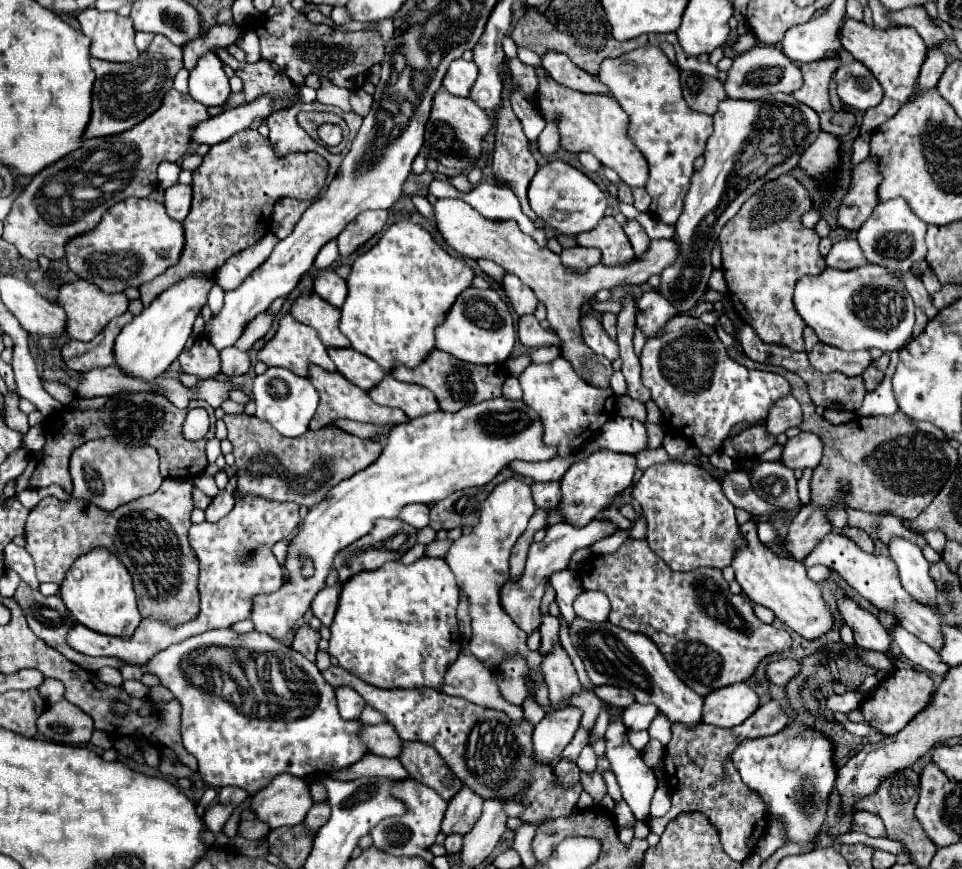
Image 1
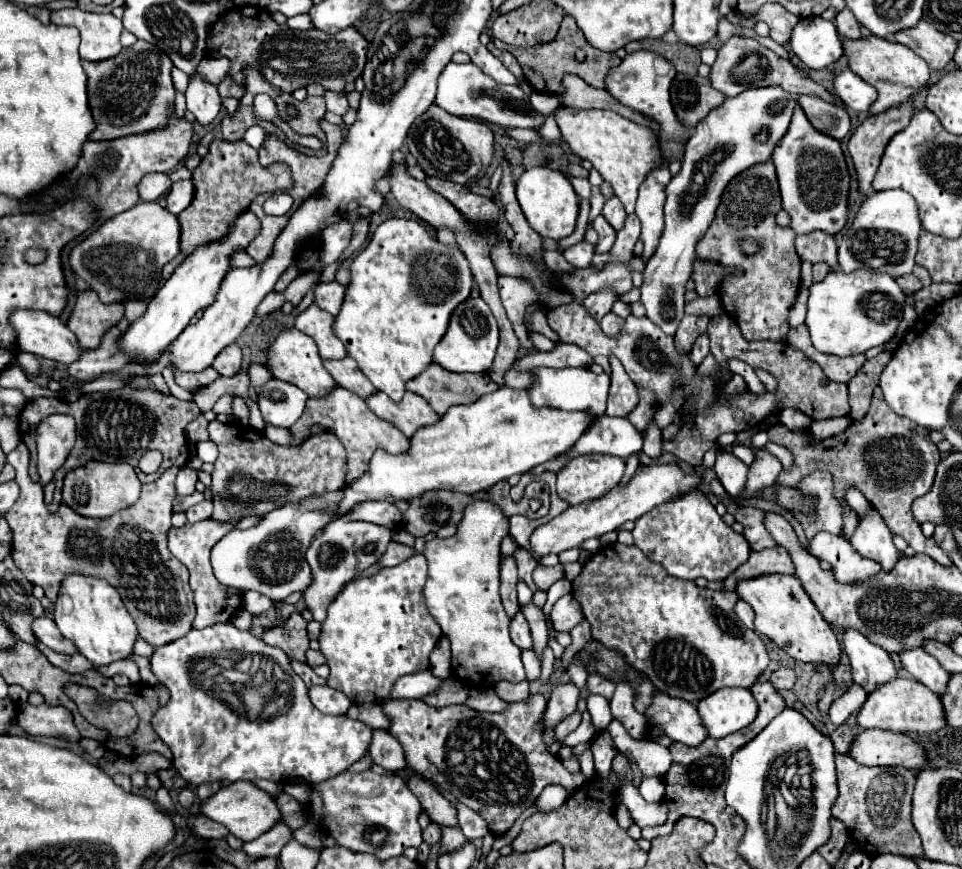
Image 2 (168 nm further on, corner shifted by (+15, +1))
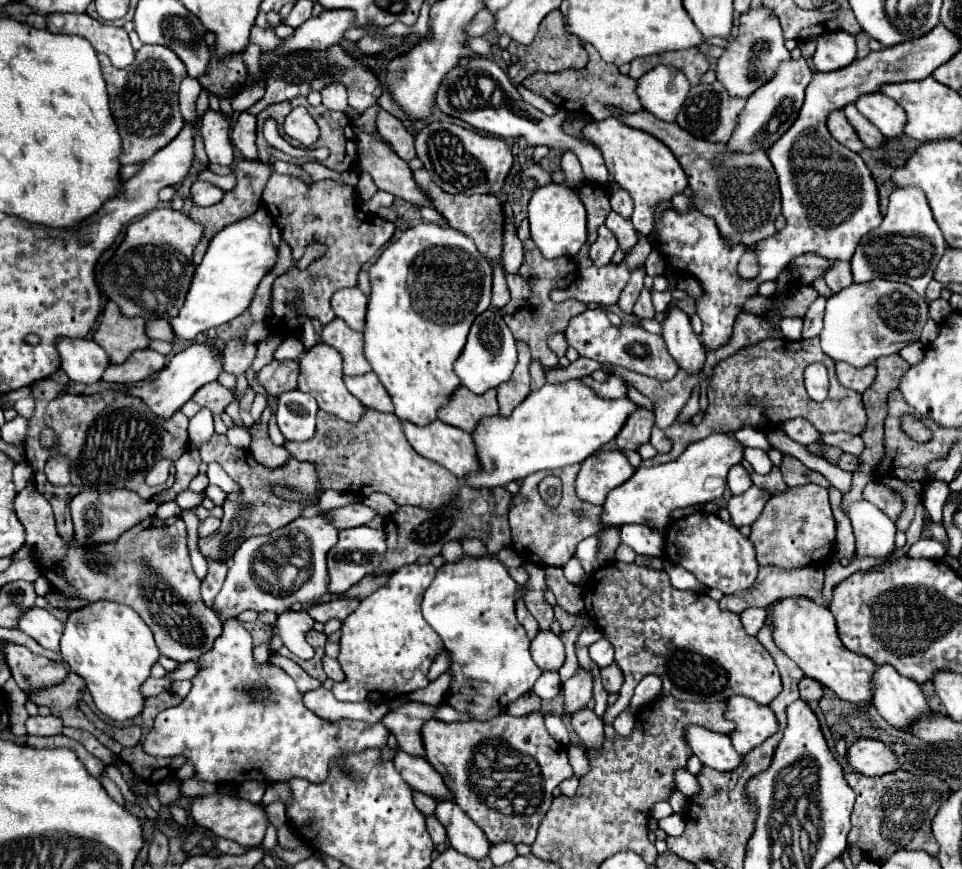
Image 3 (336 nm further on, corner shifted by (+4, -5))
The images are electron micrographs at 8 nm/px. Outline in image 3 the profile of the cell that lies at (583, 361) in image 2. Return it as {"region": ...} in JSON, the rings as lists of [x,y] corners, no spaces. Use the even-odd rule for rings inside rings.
{"region":[[[614,367],[614,373],[628,379],[630,385],[634,385],[642,395],[646,395],[646,397],[650,397],[654,401],[656,425],[660,429],[666,429],[676,421],[678,413],[682,411],[682,407],[690,399],[694,385],[698,383],[698,373],[688,375],[682,369],[670,381],[648,379],[646,375],[632,373],[632,371],[624,369],[624,367]]]}

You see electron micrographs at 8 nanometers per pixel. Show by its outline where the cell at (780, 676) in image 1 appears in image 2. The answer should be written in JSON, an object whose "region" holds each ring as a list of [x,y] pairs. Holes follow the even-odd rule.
{"region":[[[779,667],[777,671],[771,673],[771,679],[769,679],[769,681],[773,683],[775,689],[791,689],[793,683],[795,683],[795,679],[797,679],[797,675],[795,675],[793,669],[789,669],[789,667]]]}

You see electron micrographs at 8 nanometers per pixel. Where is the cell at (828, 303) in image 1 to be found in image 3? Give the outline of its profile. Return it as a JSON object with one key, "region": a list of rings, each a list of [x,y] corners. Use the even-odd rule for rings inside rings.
{"region":[[[872,279],[868,283],[852,283],[850,287],[842,289],[840,293],[832,295],[826,303],[826,315],[824,315],[824,329],[820,333],[822,339],[822,351],[832,357],[834,361],[850,363],[852,367],[866,367],[874,363],[876,359],[884,355],[894,355],[902,347],[916,343],[920,339],[922,327],[928,321],[928,303],[924,297],[920,297],[912,287],[906,283],[894,283],[886,279]]]}

